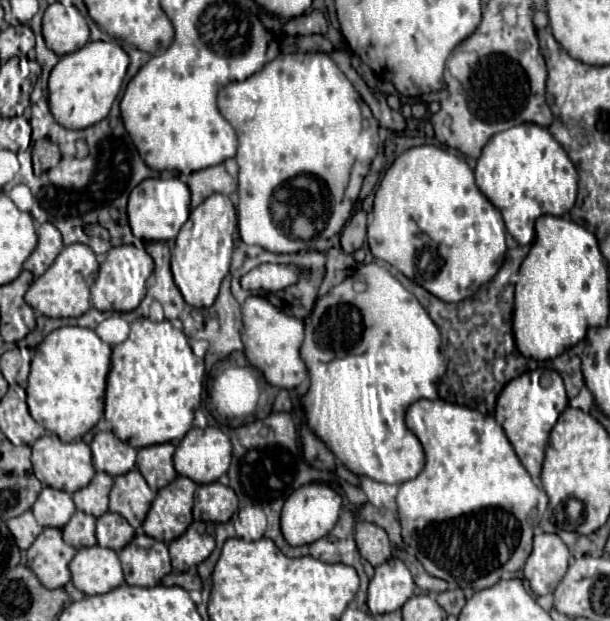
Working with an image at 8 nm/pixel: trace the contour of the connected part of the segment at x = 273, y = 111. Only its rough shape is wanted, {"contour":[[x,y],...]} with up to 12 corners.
{"contour":[[281,53],[218,92],[238,228],[324,252],[376,156],[348,78]]}

